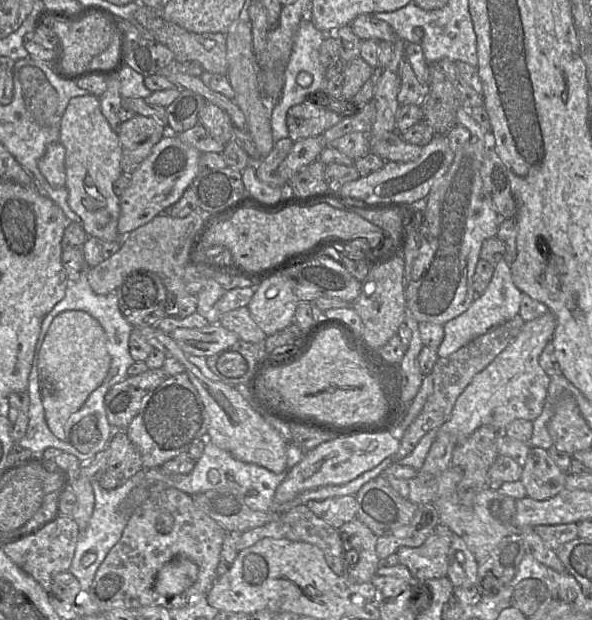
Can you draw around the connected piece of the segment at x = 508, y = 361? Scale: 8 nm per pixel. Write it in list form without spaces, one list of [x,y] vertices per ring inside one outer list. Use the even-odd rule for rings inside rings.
[[[550,311],[525,322],[515,339],[473,377],[457,398],[449,420],[437,431],[455,436],[457,445],[481,426],[490,425],[503,433],[516,419],[534,421],[543,411],[550,383],[550,376],[540,366],[539,357],[551,342],[556,324],[556,318]]]

